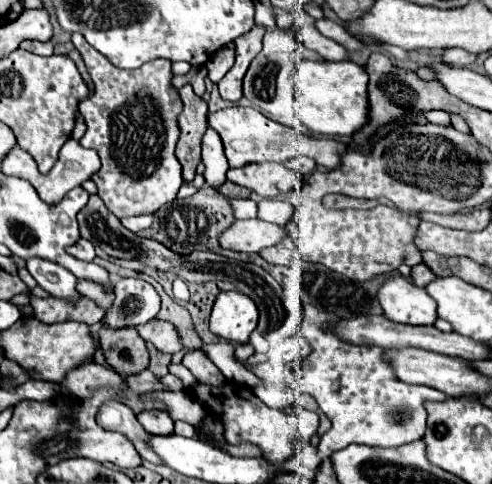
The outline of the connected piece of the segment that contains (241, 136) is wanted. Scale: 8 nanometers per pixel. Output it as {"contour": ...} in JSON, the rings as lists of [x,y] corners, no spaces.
{"contour":[[[233,105],[229,109],[209,113],[209,127],[213,127],[219,133],[223,147],[229,151],[229,157],[227,157],[229,169],[249,165],[249,163],[265,163],[265,161],[285,163],[297,155],[311,157],[317,161],[317,165],[323,165],[327,169],[335,169],[335,167],[339,167],[341,151],[345,151],[349,147],[349,145],[329,139],[329,137],[323,137],[323,139],[307,137],[293,127],[271,121],[269,117],[265,117],[261,111],[257,111],[253,107]]]}

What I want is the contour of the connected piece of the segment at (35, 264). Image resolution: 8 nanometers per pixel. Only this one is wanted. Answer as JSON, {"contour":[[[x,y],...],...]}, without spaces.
{"contour":[[[33,257],[27,261],[27,271],[33,275],[33,279],[45,289],[49,291],[53,297],[61,297],[61,299],[79,299],[79,293],[75,289],[77,279],[73,277],[73,273],[69,273],[65,267],[53,263],[53,261],[45,261],[39,257]]]}

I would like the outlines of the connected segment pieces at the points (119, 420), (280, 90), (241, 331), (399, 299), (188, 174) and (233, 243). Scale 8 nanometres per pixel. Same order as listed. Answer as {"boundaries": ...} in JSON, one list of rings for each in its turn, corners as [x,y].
{"boundaries":[[[[107,401],[97,413],[97,423],[105,429],[121,431],[123,435],[127,435],[145,461],[153,465],[163,465],[163,461],[155,457],[153,451],[149,451],[149,433],[139,425],[139,421],[133,417],[133,411],[129,407]]],[[[269,31],[263,37],[263,49],[261,53],[251,61],[249,71],[243,79],[243,93],[245,97],[257,105],[261,111],[271,113],[273,117],[277,115],[287,115],[289,103],[293,101],[293,87],[291,87],[291,79],[293,79],[293,71],[297,67],[297,63],[301,59],[317,59],[319,55],[305,49],[303,45],[299,45],[297,41],[297,33],[295,31]]],[[[221,293],[213,305],[209,329],[231,343],[247,343],[251,331],[257,327],[257,305],[243,293]]],[[[387,277],[377,299],[385,317],[395,323],[433,325],[437,321],[437,305],[433,297],[405,277]]],[[[191,83],[183,85],[179,89],[179,95],[185,107],[179,115],[181,137],[175,155],[183,167],[183,181],[191,181],[201,161],[201,139],[207,129],[207,103],[199,95],[195,95]]],[[[261,219],[233,221],[229,229],[219,233],[219,245],[223,249],[239,253],[259,253],[265,247],[279,243],[285,237],[285,229]]]]}

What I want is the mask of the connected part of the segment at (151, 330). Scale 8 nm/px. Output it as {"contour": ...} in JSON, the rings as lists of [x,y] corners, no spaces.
{"contour":[[[153,319],[151,323],[139,325],[137,331],[139,331],[139,335],[145,341],[151,341],[163,353],[177,353],[177,351],[183,349],[183,345],[181,345],[181,341],[179,341],[173,325],[167,323],[167,321]]]}

